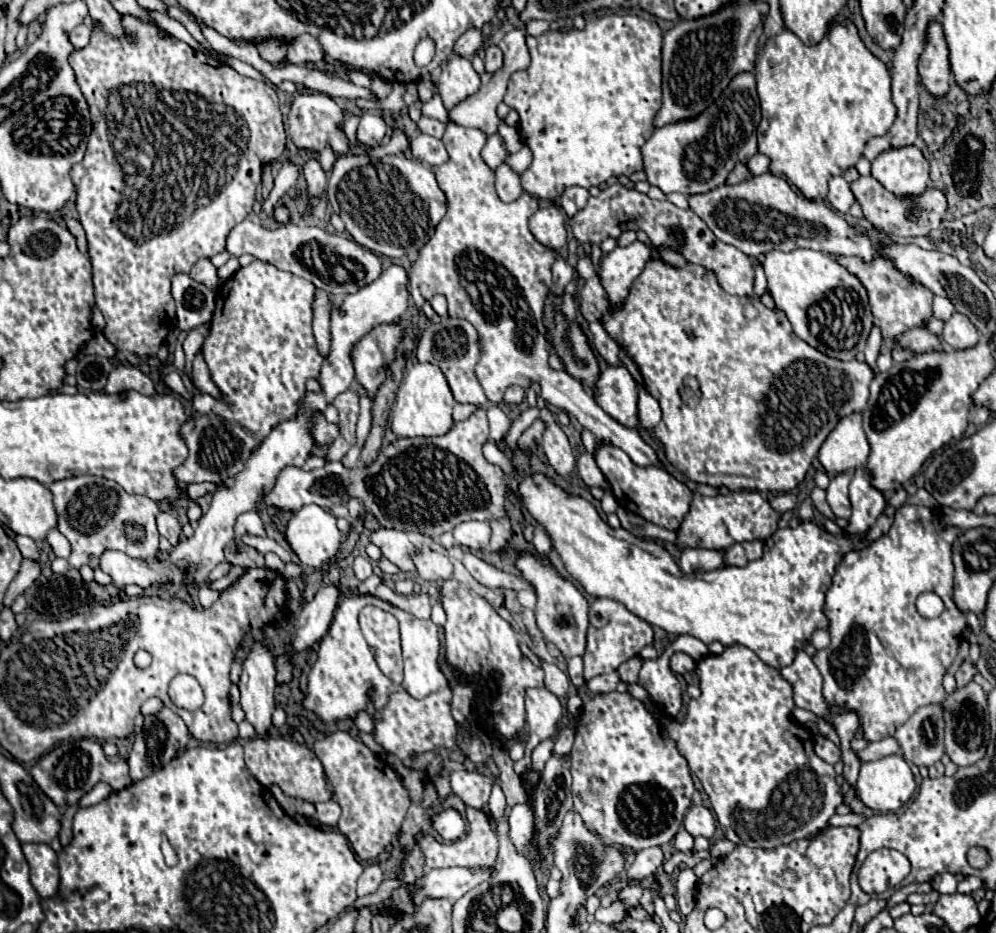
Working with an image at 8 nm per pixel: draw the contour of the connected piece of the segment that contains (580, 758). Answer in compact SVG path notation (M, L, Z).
M602 693L592 695L578 713L576 741L572 747L572 793L574 809L582 821L598 831L608 843L624 845L634 851L648 847L662 847L674 839L682 827L684 815L692 805L694 781L686 757L678 751L676 741L670 739L666 727L662 727L652 713L634 699L630 693Z

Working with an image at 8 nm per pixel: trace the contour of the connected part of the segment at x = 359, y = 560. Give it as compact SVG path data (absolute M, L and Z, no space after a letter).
M358 555L358 557L354 559L354 573L356 573L356 577L358 577L360 581L368 579L368 577L372 575L372 563L370 563L366 557Z

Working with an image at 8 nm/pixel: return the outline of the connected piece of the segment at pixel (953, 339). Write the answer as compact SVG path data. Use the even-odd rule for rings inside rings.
M954 313L946 323L944 323L944 333L942 341L946 341L952 349L964 349L964 347L974 347L980 339L980 333L976 327L970 323L970 319L962 313Z

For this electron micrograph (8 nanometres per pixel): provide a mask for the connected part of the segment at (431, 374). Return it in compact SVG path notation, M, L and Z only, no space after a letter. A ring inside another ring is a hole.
M412 363L398 387L396 401L390 413L390 429L396 437L438 437L452 429L453 407L456 401L442 375L442 371L432 363Z

